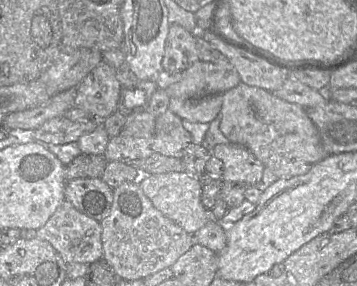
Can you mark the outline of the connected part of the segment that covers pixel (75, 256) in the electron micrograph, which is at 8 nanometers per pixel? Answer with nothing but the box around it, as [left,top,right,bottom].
[36,200,103,264]

